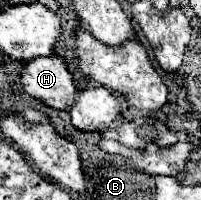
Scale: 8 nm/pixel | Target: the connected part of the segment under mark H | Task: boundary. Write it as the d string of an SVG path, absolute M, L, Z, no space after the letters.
M59 56L29 60L21 70L21 84L27 96L41 100L45 106L55 110L71 108L79 94L73 76Z

